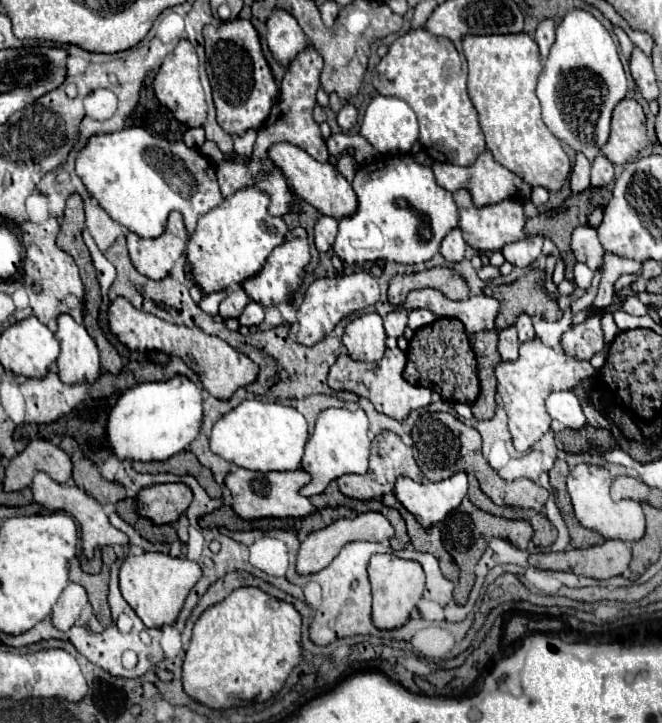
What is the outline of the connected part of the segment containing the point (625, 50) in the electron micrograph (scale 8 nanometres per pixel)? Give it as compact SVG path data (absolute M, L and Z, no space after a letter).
M614 29L614 33L616 33L616 37L618 37L618 41L620 41L620 49L622 49L622 55L626 57L626 61L630 61L632 59L632 49L634 49L634 43L630 41L630 37L622 31L622 29Z

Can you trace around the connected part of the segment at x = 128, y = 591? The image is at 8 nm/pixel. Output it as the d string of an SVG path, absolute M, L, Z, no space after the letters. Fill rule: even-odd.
M142 553L128 555L120 567L120 591L126 603L134 609L134 613L142 619L146 627L162 627L174 625L186 595L200 579L202 569L196 561L178 559L164 553Z

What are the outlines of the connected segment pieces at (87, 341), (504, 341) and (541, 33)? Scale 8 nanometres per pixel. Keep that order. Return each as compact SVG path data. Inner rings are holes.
M70 315L58 317L56 339L60 343L60 357L56 361L62 383L88 383L100 377L98 347L94 339Z
M506 327L498 333L500 341L498 341L498 353L502 357L502 361L514 361L518 359L518 337L516 337L516 329L514 327Z
M544 19L538 27L536 27L536 43L540 47L540 57L546 59L548 57L548 51L550 47L554 45L554 37L556 37L556 27L558 27L558 19Z

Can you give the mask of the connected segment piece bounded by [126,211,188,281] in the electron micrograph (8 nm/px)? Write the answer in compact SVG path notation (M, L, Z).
M178 211L170 213L168 227L158 239L142 239L128 233L128 251L134 267L148 279L164 279L172 265L184 255L188 245L188 231Z

